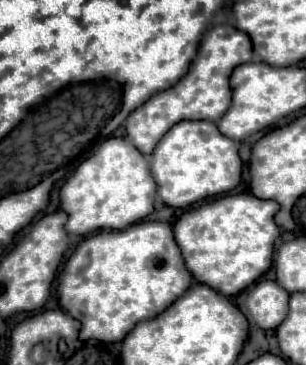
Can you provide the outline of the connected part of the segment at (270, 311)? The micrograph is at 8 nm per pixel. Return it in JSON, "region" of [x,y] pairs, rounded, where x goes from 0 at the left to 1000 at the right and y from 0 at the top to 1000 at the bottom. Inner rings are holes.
{"region":[[[846,770],[814,792],[807,847],[853,901],[899,901],[944,847],[944,803],[905,770]]]}

